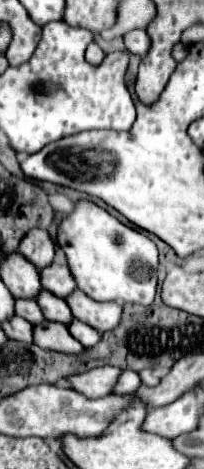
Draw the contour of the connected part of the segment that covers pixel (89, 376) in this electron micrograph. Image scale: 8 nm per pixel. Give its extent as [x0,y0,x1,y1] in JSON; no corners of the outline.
[71,365,121,399]

